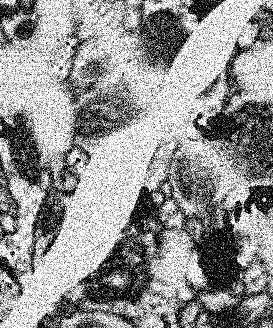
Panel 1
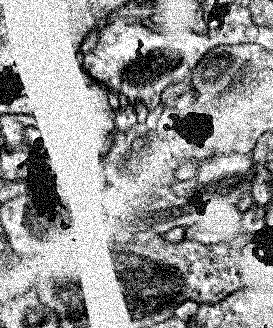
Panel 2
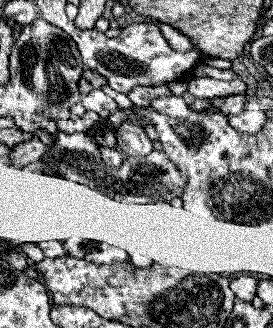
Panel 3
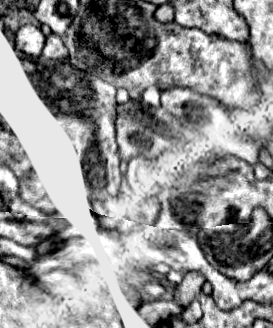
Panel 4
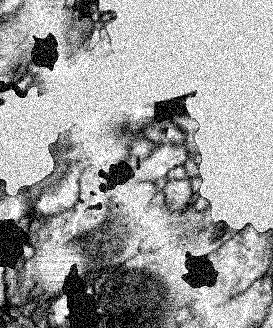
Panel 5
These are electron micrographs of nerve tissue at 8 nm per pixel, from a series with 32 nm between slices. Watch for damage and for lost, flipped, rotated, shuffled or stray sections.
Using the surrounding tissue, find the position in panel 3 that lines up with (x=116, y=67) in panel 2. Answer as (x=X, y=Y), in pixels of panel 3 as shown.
(x=159, y=62)

